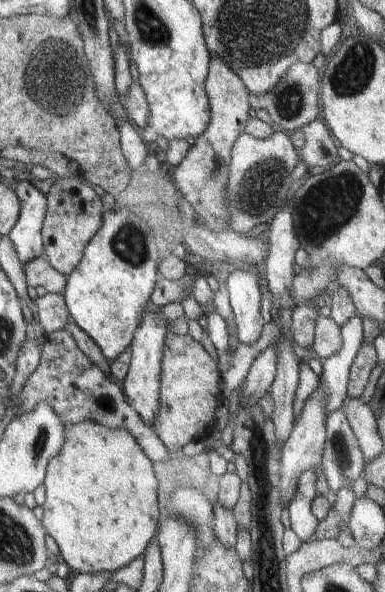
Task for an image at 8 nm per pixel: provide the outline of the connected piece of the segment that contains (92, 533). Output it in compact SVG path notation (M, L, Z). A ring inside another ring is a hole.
M84 421L81 423L67 423L65 424L65 443L63 449L58 456L49 458L46 466L46 477L43 483L46 490L46 501L43 504L43 526L46 533L51 535L59 546L60 551L59 560L67 563L72 569L73 573L86 573L95 575L96 573L115 573L121 568L128 566L137 558L144 557L146 549L150 544L152 538L155 538L156 528L159 521L159 504L158 504L158 482L155 478L153 464L147 458L146 454L141 451L138 443L129 435L126 429L109 429L101 424Z

